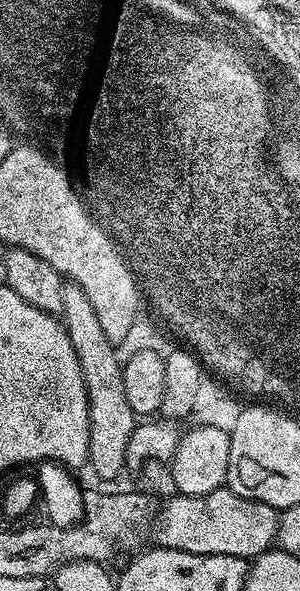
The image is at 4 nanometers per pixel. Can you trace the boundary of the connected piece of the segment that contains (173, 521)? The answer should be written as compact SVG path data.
M225 486L212 490L206 497L174 494L167 504L159 507L152 524L153 543L159 548L175 548L201 556L228 554L253 558L275 547L279 519L279 509L240 498Z

